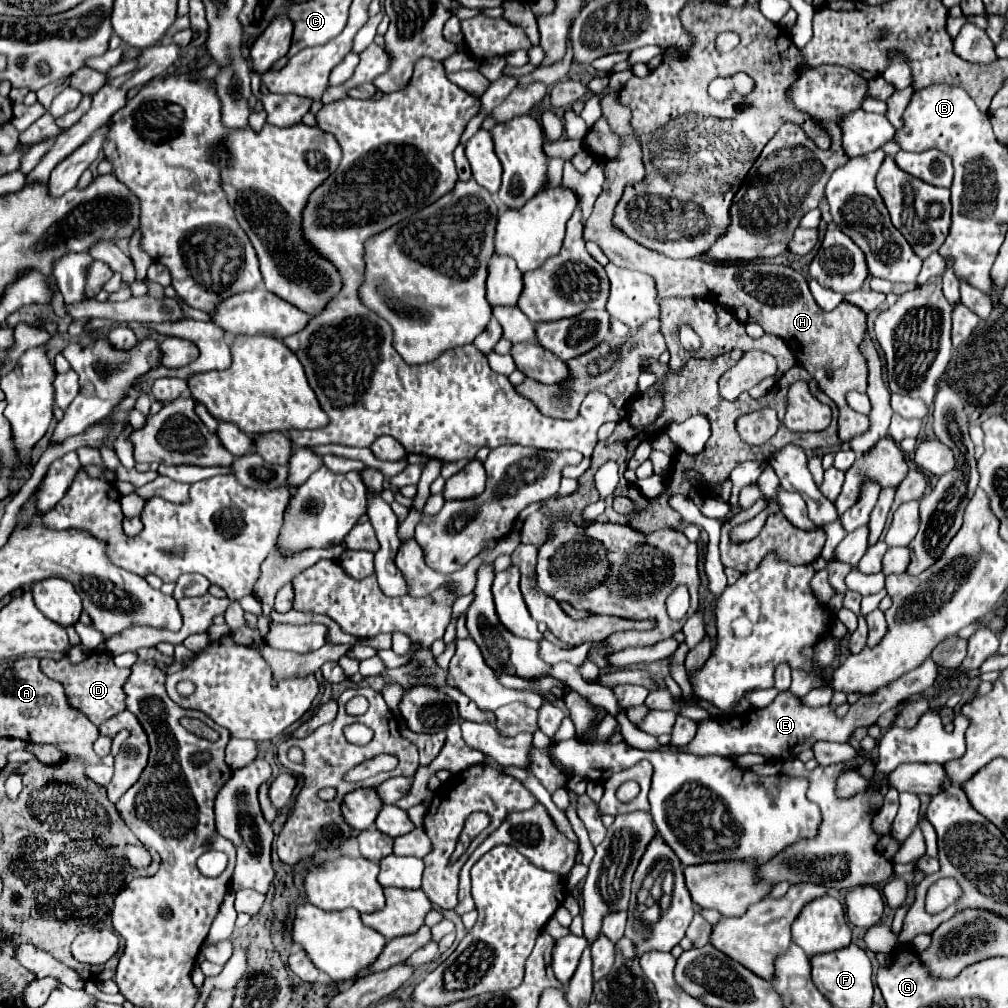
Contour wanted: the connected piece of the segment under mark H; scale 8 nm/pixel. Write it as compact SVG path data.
M610 91L602 97L602 117L608 121L610 129L620 139L620 151L616 159L606 161L606 181L604 189L596 199L594 211L584 223L584 241L596 243L602 253L610 259L610 263L622 269L634 269L646 273L654 279L658 295L664 297L700 297L716 305L724 305L738 313L738 307L746 309L746 323L760 323L764 331L770 335L782 337L790 347L799 365L802 365L812 377L818 381L822 391L838 405L840 423L838 437L848 443L852 437L858 437L870 429L870 419L866 415L856 413L846 403L848 391L864 393L868 387L868 363L860 351L860 343L866 337L866 313L844 301L832 313L826 313L814 301L806 279L784 265L760 265L760 263L706 263L702 259L684 259L674 261L666 255L646 249L634 239L630 239L624 231L614 225L614 209L624 193L628 183L638 183L644 179L646 169L642 163L642 147L636 139L636 133L630 125L630 107L622 105L618 99L618 91Z

